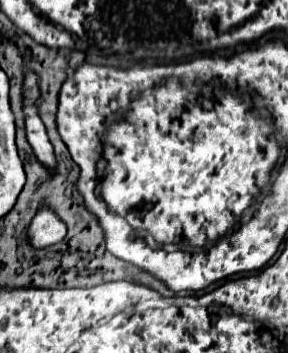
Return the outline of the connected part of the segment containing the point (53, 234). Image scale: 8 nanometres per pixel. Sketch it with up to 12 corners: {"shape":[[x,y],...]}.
{"shape":[[41,206],[27,242],[47,248],[65,238],[67,226],[49,206]]}

